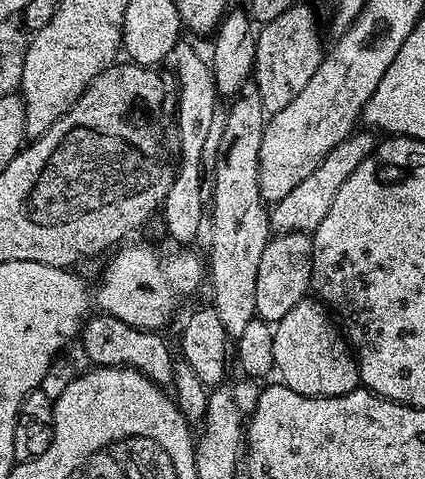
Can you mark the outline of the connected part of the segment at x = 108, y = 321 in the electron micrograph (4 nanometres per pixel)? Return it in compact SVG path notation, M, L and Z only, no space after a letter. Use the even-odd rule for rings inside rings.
M98 312L83 322L80 344L84 352L88 352L94 366L128 366L131 370L139 370L157 386L166 388L173 383L175 361L162 336L153 330L141 330L132 324L124 324L124 320L116 320L116 316L111 314Z

